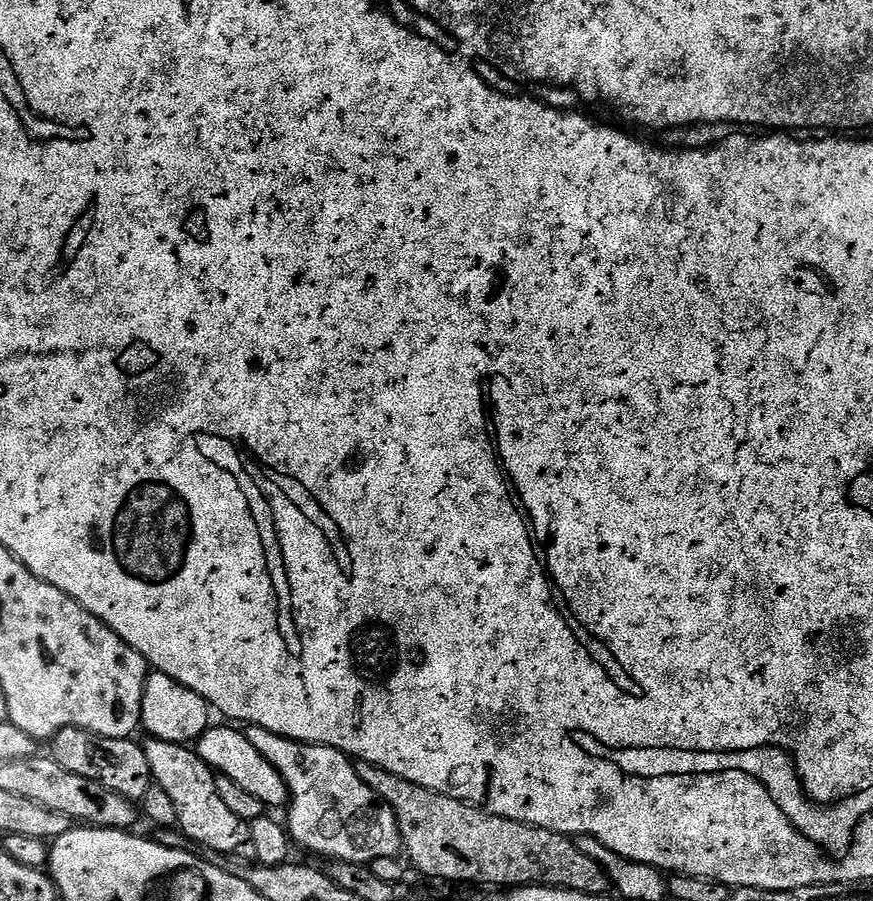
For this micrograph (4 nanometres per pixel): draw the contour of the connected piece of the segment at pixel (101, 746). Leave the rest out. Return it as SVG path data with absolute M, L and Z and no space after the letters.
M63 728L58 730L58 734L53 736L50 741L50 747L52 747L50 756L51 759L57 760L66 770L70 770L74 774L82 774L82 778L90 778L94 782L102 782L102 786L114 790L114 794L122 794L122 798L140 802L143 801L146 790L150 790L150 786L154 781L150 770L150 762L146 762L144 749L139 743L135 744L134 741L135 739L132 738L126 740L106 738L81 728Z

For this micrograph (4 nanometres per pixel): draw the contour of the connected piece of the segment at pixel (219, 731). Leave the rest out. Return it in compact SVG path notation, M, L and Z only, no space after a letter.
M208 727L200 735L199 740L195 741L194 750L211 766L213 772L230 778L230 782L242 786L242 790L246 790L246 794L258 798L258 802L262 802L265 809L287 809L290 797L282 774L278 774L278 770L274 770L274 766L270 762L266 762L266 758L262 758L262 753L254 746L254 742L250 742L248 735L239 727L228 727L232 728Z

